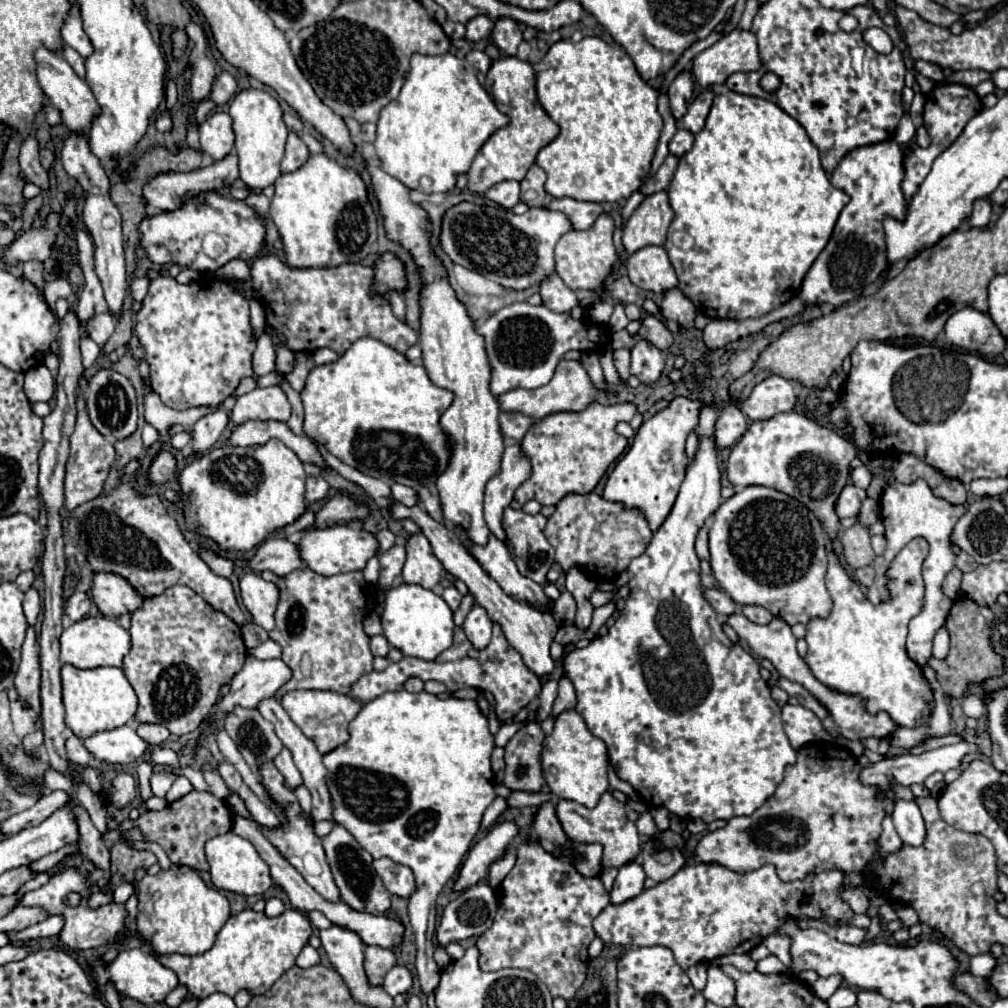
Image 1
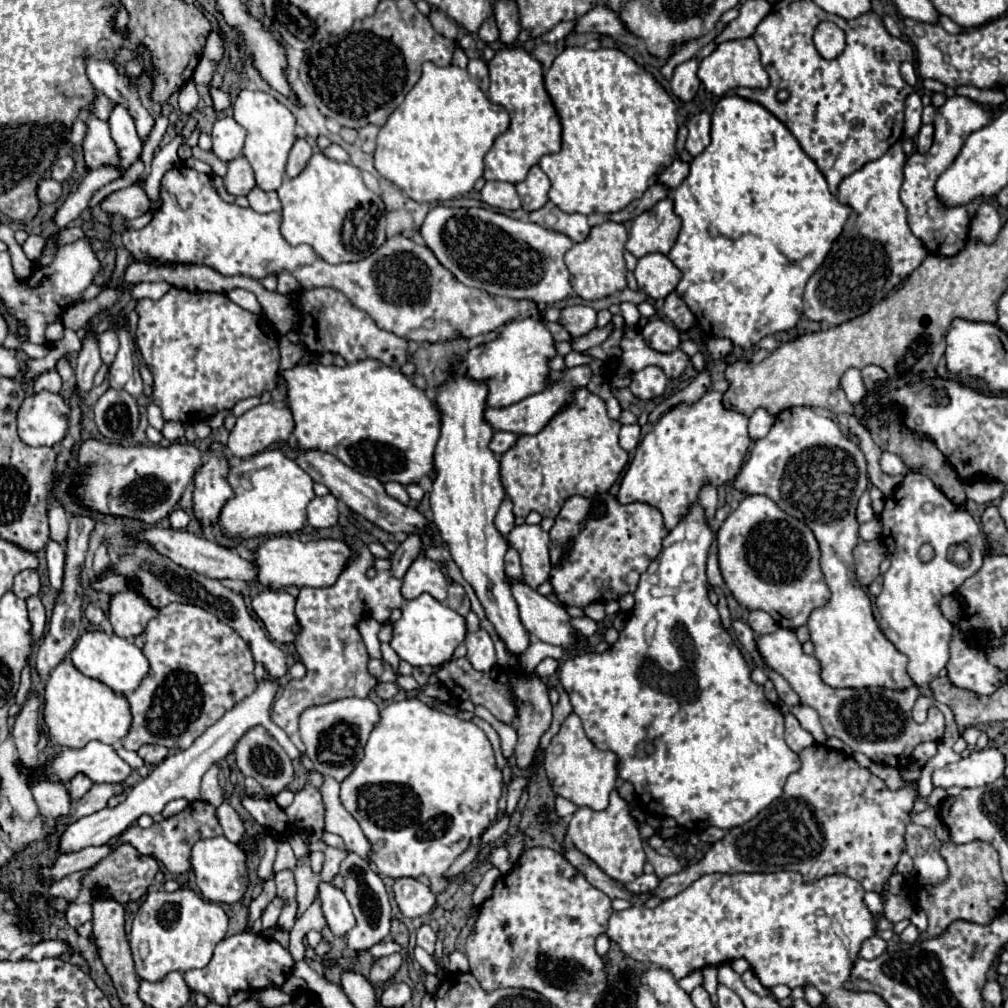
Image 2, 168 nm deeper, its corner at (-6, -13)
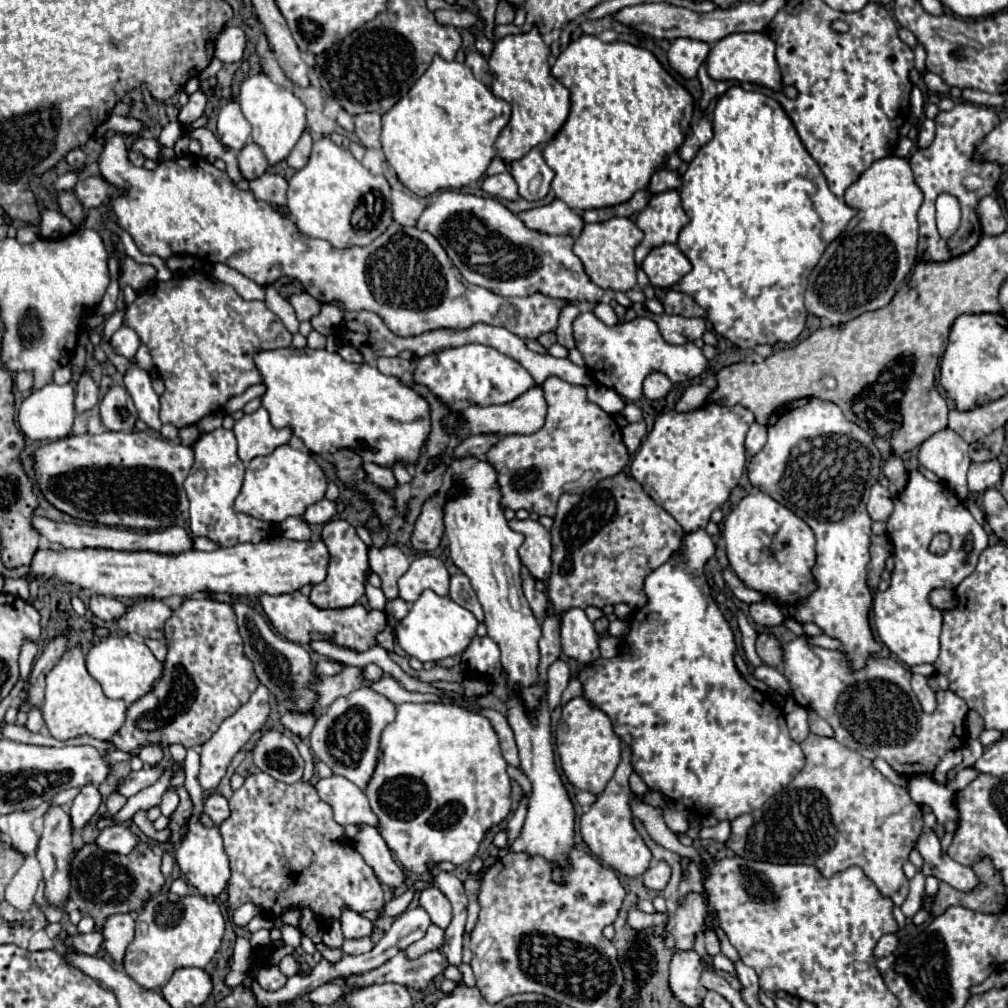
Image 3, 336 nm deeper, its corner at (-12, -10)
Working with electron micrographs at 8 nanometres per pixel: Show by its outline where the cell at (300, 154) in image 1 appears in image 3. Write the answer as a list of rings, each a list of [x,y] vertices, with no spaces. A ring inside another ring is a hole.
[[[305,131],[305,133],[299,137],[299,141],[297,141],[297,145],[293,147],[293,151],[289,153],[287,165],[289,165],[291,169],[295,169],[295,171],[303,169],[303,165],[307,165],[307,161],[309,161],[311,145],[313,145],[311,135],[309,135],[309,131]]]

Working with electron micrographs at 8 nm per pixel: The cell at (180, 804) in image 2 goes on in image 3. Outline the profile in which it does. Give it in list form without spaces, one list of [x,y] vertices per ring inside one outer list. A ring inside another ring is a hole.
[[[169,789],[167,793],[163,793],[159,809],[161,809],[161,813],[163,813],[165,817],[169,817],[169,815],[171,815],[171,813],[177,809],[177,803],[179,803],[179,797],[177,797],[177,793]]]

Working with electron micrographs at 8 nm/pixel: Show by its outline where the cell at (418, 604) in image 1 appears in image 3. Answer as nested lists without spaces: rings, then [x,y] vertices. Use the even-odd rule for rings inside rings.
[[[427,589],[411,605],[409,615],[401,621],[401,625],[397,629],[397,637],[399,637],[401,649],[407,655],[417,657],[421,663],[441,661],[445,657],[461,655],[469,647],[471,639],[475,637],[477,625],[479,623],[469,609],[457,605],[451,597],[439,597],[437,593]]]

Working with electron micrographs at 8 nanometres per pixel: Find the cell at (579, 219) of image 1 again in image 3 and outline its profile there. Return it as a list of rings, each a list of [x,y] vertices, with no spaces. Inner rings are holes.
[[[555,199],[549,205],[533,207],[529,211],[519,213],[519,219],[533,231],[547,235],[571,235],[577,237],[583,229],[583,219],[579,213],[571,211],[563,201]]]

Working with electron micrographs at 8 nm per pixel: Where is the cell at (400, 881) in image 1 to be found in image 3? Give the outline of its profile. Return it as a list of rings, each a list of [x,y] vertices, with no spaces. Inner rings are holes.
[[[429,887],[429,889],[423,889],[421,893],[421,899],[419,899],[419,905],[423,909],[427,909],[427,913],[433,917],[433,923],[439,927],[446,929],[453,919],[453,913],[451,913],[451,903],[447,901],[447,897],[435,889],[435,887]]]

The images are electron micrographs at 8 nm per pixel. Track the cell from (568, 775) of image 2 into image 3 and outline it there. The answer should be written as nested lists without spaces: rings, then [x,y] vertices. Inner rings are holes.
[[[573,697],[563,707],[561,723],[555,735],[557,735],[557,751],[559,751],[561,767],[567,779],[577,789],[599,795],[605,789],[607,781],[613,777],[619,765],[619,757],[621,757],[621,739],[615,735],[607,713],[597,709],[585,697]]]

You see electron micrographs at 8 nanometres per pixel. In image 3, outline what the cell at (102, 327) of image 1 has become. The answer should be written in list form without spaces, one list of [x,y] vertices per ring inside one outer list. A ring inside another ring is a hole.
[[[123,325],[119,331],[115,331],[113,337],[111,337],[111,347],[113,347],[119,355],[123,355],[123,357],[127,357],[127,359],[133,359],[133,355],[135,355],[137,349],[139,349],[139,345],[141,345],[139,335],[137,335],[131,327],[125,327],[125,325]]]

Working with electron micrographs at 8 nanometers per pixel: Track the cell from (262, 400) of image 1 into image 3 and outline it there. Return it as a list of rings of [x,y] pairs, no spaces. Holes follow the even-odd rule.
[[[263,407],[235,421],[233,433],[237,437],[237,455],[243,463],[259,455],[269,455],[291,439],[291,429],[275,429]]]

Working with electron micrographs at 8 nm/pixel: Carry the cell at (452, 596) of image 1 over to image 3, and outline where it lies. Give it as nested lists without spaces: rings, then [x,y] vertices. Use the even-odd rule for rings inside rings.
[[[463,573],[451,575],[451,593],[449,593],[449,597],[455,603],[467,607],[477,617],[477,621],[483,621],[483,609],[481,609],[481,605],[477,601],[477,595],[475,595],[467,575],[463,575]]]

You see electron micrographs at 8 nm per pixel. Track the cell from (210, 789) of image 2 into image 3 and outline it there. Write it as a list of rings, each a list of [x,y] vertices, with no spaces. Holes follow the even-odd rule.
[[[259,685],[257,691],[251,695],[251,699],[249,699],[235,715],[227,717],[227,719],[219,725],[219,729],[215,731],[215,735],[213,735],[207,743],[201,745],[201,769],[199,769],[199,777],[197,777],[197,779],[199,779],[199,783],[201,783],[201,787],[203,787],[205,791],[217,789],[217,785],[219,785],[219,781],[223,779],[223,775],[225,775],[225,771],[227,771],[231,759],[241,751],[241,747],[243,747],[257,731],[263,729],[263,725],[267,723],[267,717],[269,717],[269,701],[267,701],[267,699],[269,699],[267,687]]]

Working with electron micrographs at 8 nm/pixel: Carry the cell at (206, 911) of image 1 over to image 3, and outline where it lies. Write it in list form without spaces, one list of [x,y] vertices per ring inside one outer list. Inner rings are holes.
[[[157,893],[151,897],[143,911],[139,913],[135,921],[135,937],[129,943],[123,959],[123,971],[139,983],[143,989],[159,991],[173,975],[175,969],[181,967],[205,967],[217,953],[221,939],[225,931],[225,919],[221,915],[221,909],[215,901],[207,901],[203,895],[189,895],[189,897],[177,897],[175,893]]]

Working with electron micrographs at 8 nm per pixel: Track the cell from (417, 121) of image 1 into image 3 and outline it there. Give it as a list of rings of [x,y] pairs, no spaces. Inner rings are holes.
[[[433,57],[429,69],[419,77],[419,81],[383,115],[381,147],[395,169],[399,181],[415,195],[427,197],[439,189],[463,189],[473,181],[479,181],[487,171],[491,159],[495,157],[495,139],[511,117],[511,105],[497,99],[491,89],[477,81],[471,69],[457,61],[445,61]]]

